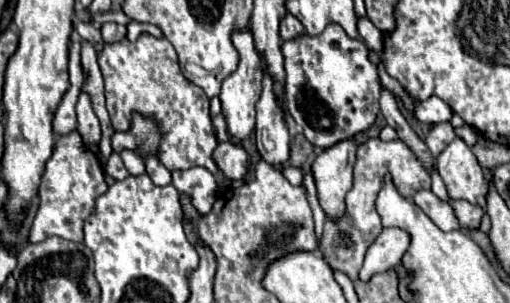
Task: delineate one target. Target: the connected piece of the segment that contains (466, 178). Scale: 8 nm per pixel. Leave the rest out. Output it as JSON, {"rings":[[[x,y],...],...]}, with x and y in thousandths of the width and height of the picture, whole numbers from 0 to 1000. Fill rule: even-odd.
{"rings":[[[892,455],[861,508],[857,548],[884,660],[916,660],[943,686],[955,680],[963,607],[951,587],[931,508],[904,455]]]}

